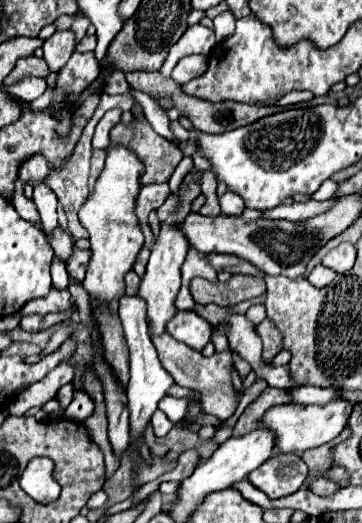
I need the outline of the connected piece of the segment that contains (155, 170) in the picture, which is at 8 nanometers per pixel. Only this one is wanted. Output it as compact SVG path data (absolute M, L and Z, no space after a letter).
M134 118L130 124L116 124L116 128L112 128L112 144L132 148L144 162L146 172L142 184L168 182L170 174L182 160L182 150L158 136L146 118Z

